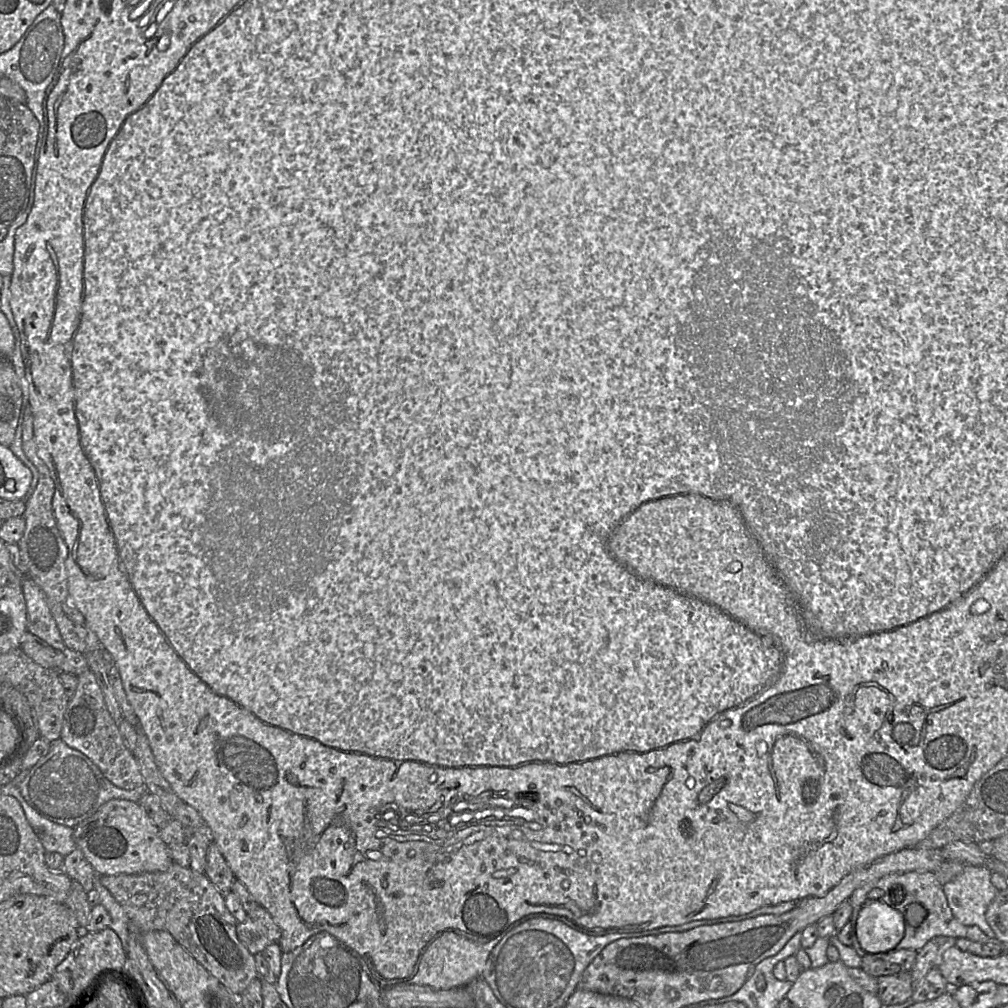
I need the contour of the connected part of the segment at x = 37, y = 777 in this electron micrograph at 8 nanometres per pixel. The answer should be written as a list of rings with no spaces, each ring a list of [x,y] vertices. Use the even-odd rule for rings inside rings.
[[[60,738],[50,742],[50,749],[27,773],[18,786],[26,802],[42,817],[74,828],[112,799],[138,802],[147,791],[143,784],[131,790],[112,784],[83,753],[69,747]]]

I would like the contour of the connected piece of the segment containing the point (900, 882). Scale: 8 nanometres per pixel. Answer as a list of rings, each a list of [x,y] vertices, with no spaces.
[[[911,871],[886,875],[856,889],[849,898],[852,905],[851,923],[855,925],[859,912],[864,904],[871,900],[881,901],[903,914],[905,933],[895,949],[920,950],[932,938],[947,936],[953,939],[966,938],[981,944],[1000,943],[996,938],[989,938],[979,927],[963,925],[953,916],[948,900],[934,872]]]

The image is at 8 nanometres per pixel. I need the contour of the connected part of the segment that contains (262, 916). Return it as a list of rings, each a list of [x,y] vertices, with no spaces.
[[[261,905],[247,913],[246,919],[237,924],[238,939],[255,955],[273,943],[278,943],[281,937],[279,926],[273,921],[270,913]]]

